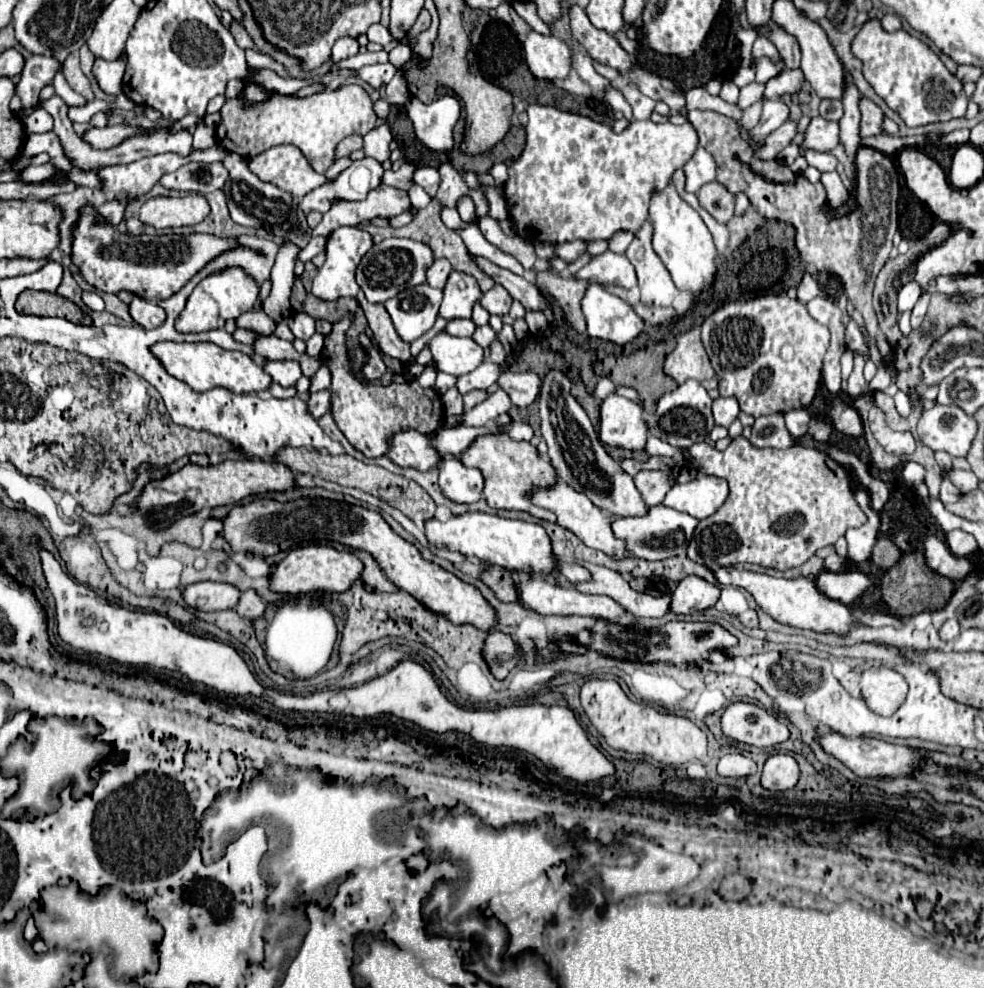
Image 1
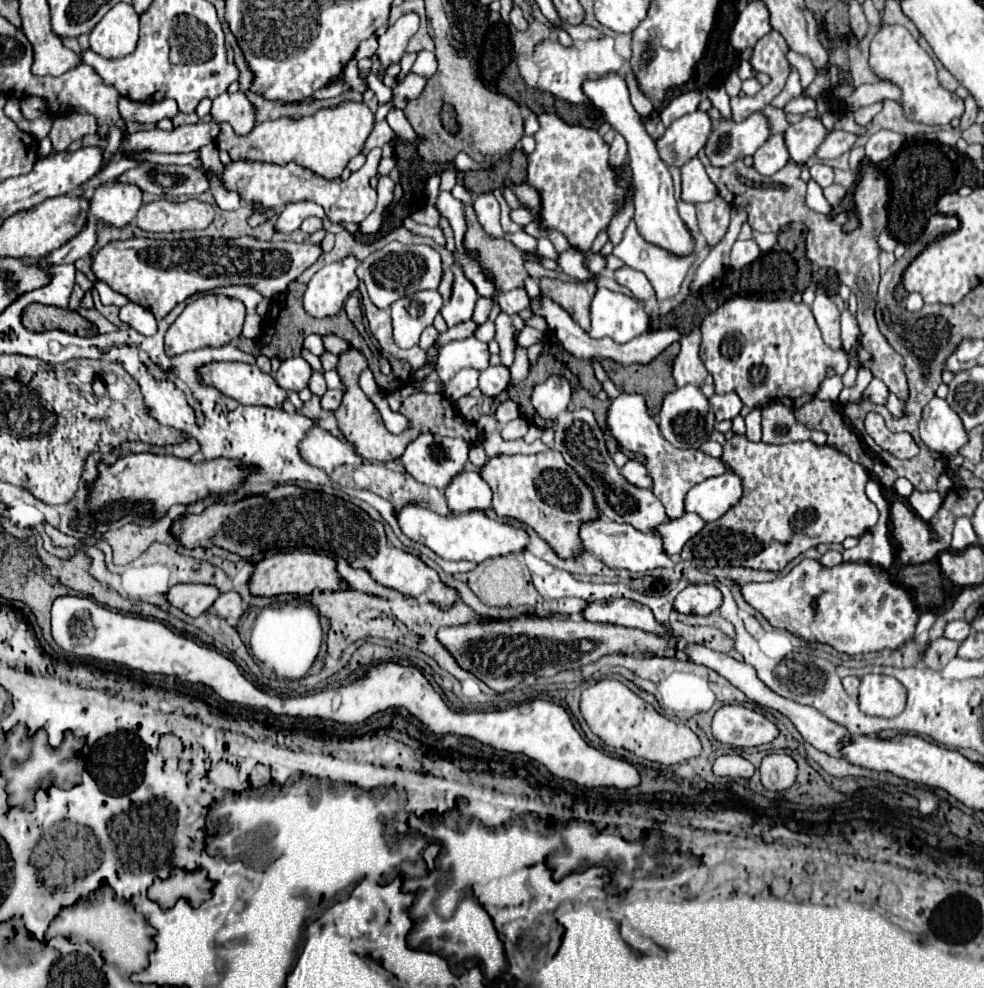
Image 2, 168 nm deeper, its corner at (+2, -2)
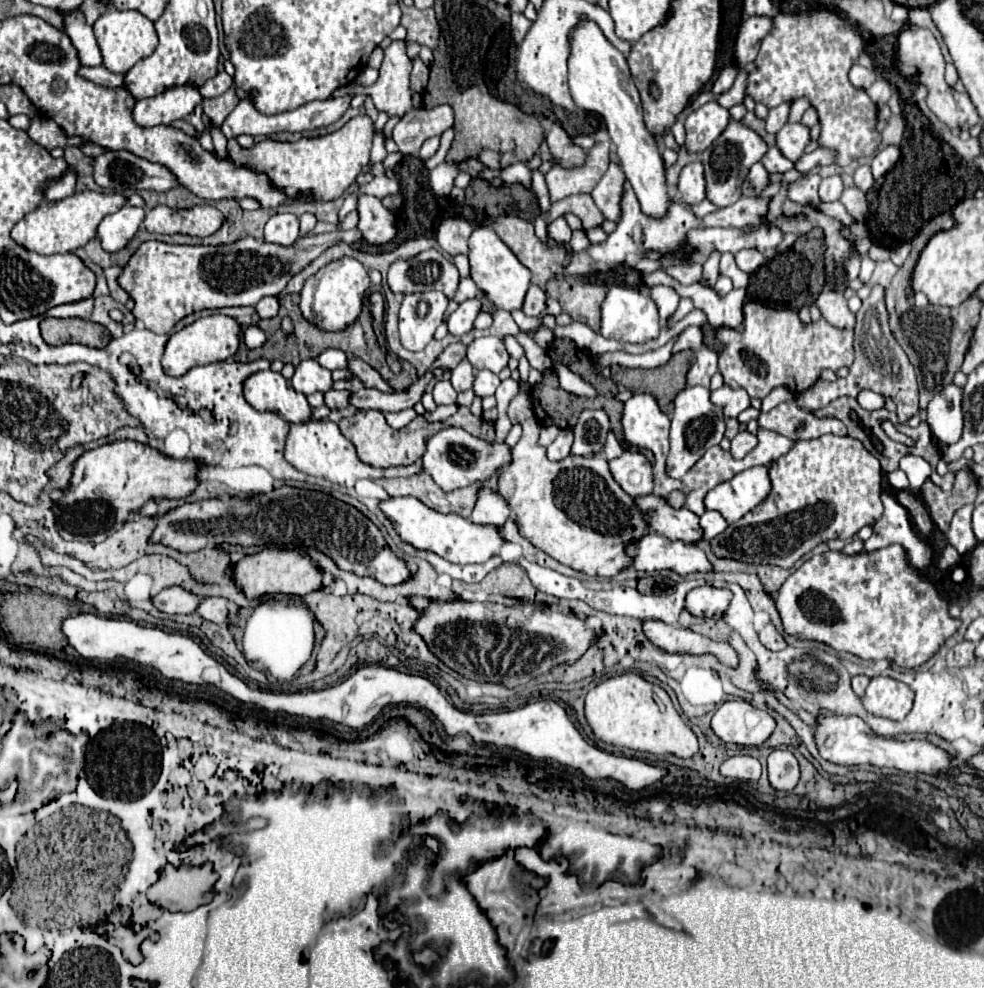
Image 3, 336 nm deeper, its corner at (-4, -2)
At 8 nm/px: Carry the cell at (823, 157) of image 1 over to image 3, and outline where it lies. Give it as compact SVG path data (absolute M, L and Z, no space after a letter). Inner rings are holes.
M828 176L828 178L822 178L822 184L820 184L820 200L824 202L832 202L832 200L838 200L840 194L842 194L844 186L842 186L842 180L840 176Z

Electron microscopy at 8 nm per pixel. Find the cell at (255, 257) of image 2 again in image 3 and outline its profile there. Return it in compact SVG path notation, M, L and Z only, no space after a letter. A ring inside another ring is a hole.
M358 228L348 230L348 232L334 230L334 232L318 234L318 236L300 236L290 248L282 248L280 244L258 242L256 238L250 238L250 236L234 244L226 244L226 246L178 246L178 244L164 244L164 242L148 240L148 242L142 242L140 248L130 256L128 264L122 268L118 276L118 284L136 302L134 312L132 312L134 318L156 334L168 334L180 318L192 312L198 312L204 308L224 308L224 306L256 306L266 296L278 296L286 288L290 278L302 272L324 250L328 250L330 246L338 242L354 244L358 240L362 240L362 234L358 232Z

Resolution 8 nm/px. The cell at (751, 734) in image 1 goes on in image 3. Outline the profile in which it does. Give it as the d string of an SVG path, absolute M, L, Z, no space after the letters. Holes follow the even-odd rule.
M746 700L724 702L712 718L714 734L724 742L740 746L762 746L772 736L774 728L774 718Z

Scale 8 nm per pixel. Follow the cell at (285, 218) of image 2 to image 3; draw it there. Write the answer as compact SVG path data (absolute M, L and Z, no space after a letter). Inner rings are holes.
M276 214L264 228L266 242L290 246L300 236L300 220L294 214Z

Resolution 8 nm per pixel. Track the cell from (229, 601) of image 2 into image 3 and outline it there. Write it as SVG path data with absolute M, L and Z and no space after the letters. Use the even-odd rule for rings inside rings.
M204 598L196 612L210 622L224 624L228 620L228 600L226 598Z

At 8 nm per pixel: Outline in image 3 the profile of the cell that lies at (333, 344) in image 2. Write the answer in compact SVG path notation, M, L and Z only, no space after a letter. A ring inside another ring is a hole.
M348 356L348 370L352 370L366 384L366 388L376 388L380 392L396 392L388 382L380 378L380 374L370 364L366 364L364 360L358 360L356 356Z

